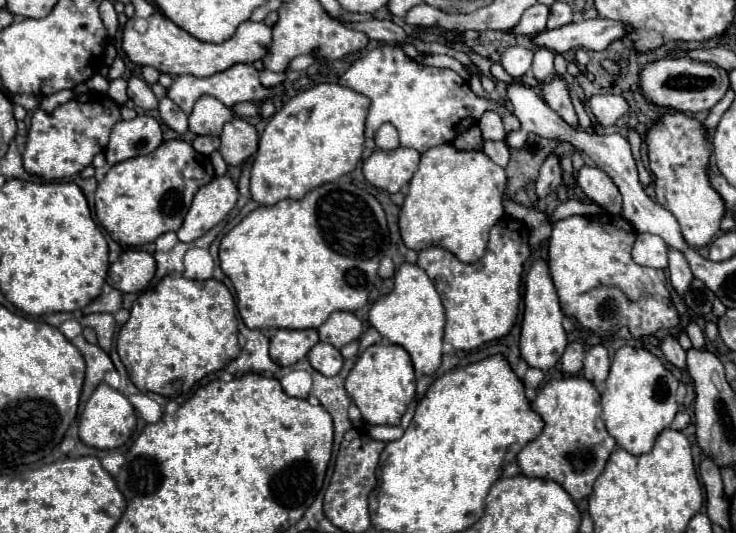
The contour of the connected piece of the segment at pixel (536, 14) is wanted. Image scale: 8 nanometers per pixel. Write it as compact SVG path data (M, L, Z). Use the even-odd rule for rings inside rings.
M537 2L535 6L531 6L531 8L525 10L525 14L521 16L521 22L513 28L513 32L523 34L523 36L533 36L535 32L545 30L547 16L549 16L549 6Z

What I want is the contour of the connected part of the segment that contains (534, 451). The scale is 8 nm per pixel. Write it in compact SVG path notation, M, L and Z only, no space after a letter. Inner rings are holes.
M583 376L549 380L531 406L545 420L545 428L517 454L521 472L525 476L559 482L573 500L587 498L593 482L603 472L609 454L617 446L601 420L597 388Z

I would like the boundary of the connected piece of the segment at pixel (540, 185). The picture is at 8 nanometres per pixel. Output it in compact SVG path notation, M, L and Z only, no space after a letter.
M549 156L545 160L545 164L541 166L541 172L539 172L539 178L537 178L537 196L545 198L553 190L557 190L559 184L561 184L559 158L557 156Z

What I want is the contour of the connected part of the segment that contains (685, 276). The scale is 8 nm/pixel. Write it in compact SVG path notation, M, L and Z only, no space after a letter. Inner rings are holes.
M669 246L669 280L671 280L671 286L675 288L675 292L683 298L685 292L687 292L687 286L691 284L693 280L693 274L691 274L691 268L689 268L689 262L687 258L683 256L683 252L675 250Z

